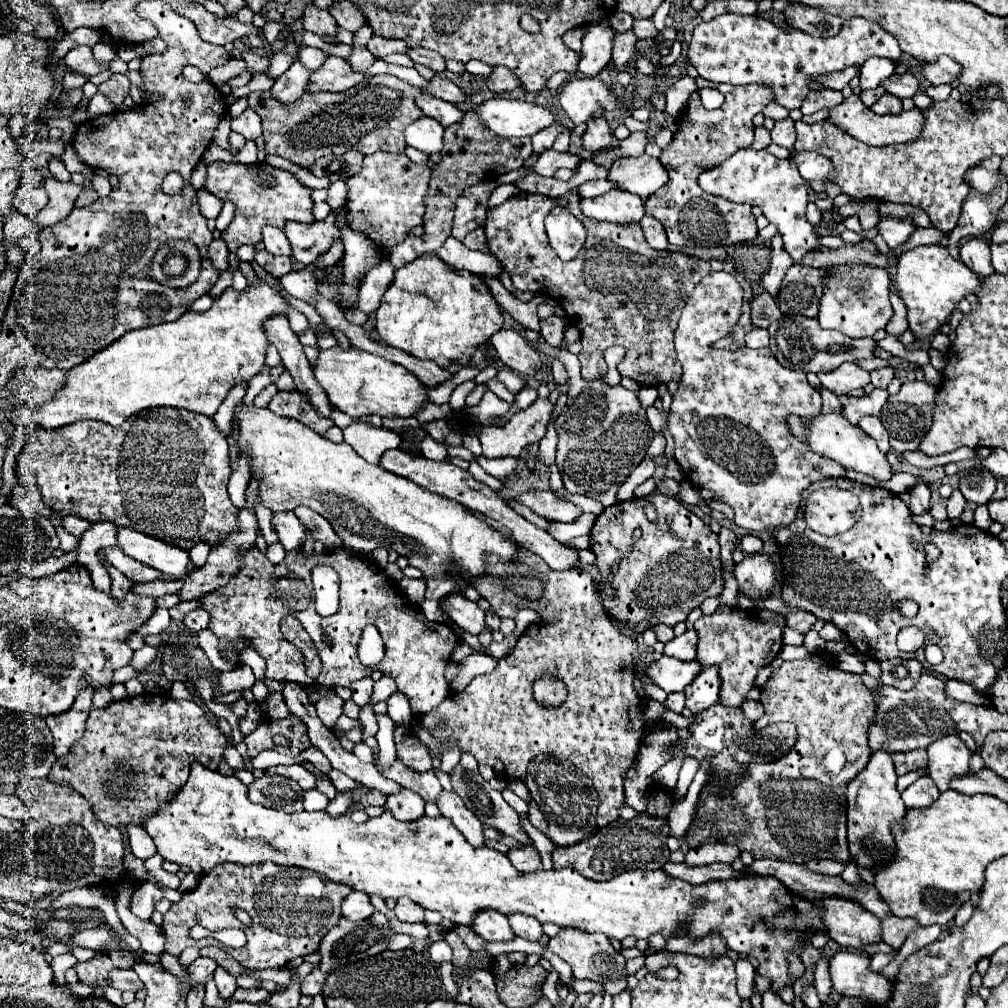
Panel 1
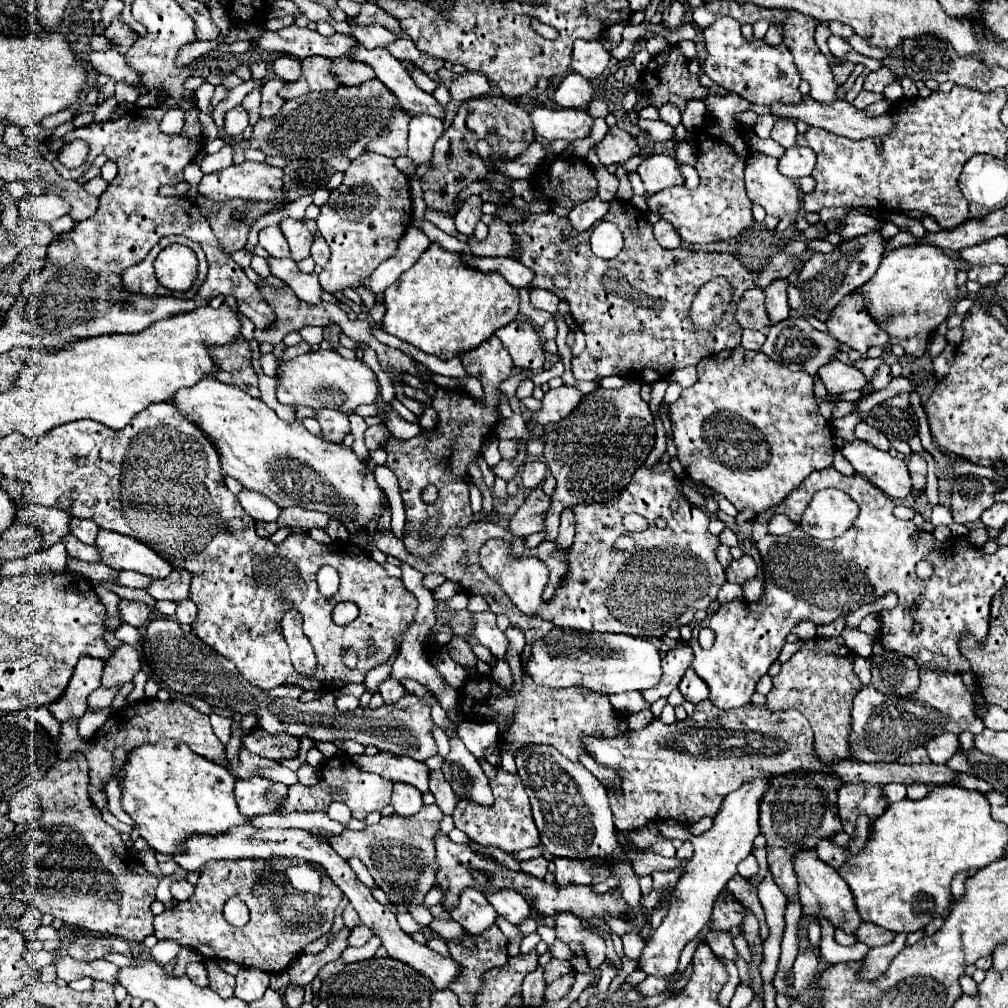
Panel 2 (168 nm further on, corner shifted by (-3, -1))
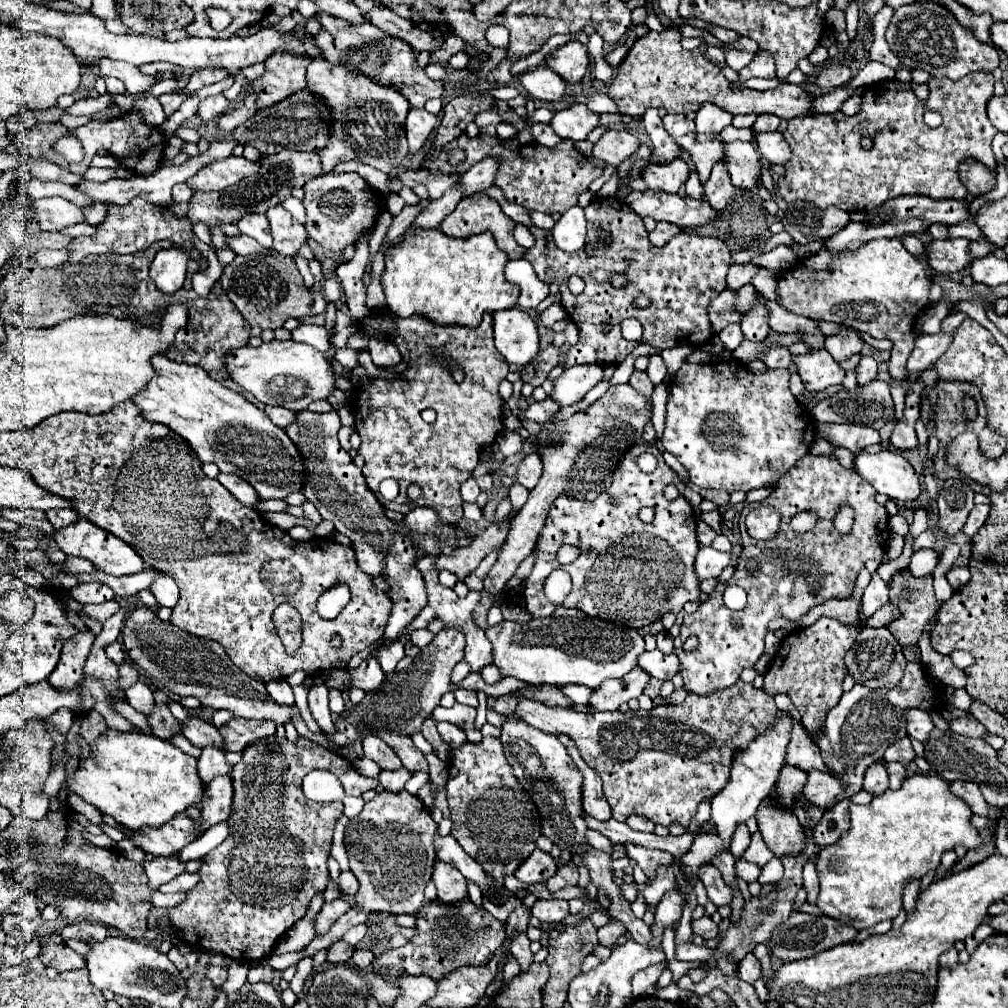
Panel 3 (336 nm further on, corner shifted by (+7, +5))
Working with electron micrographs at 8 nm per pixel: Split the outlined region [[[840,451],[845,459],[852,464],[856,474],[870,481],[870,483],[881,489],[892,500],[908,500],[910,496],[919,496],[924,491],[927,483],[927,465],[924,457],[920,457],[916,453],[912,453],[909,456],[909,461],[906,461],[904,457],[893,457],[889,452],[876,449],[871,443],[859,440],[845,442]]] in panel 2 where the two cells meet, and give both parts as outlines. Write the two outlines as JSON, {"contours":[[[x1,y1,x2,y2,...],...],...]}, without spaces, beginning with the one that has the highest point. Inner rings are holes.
{"contours":[[[867,441,845,442,840,450,856,470,856,474,881,489,890,499,909,499,912,478,904,457,893,457,889,452,873,447]],[[912,453,912,455,909,456,907,469,909,471,910,477,912,478,912,495,919,496,923,493,927,483,926,468,927,465,924,457,920,457,920,455,917,455,916,453]]]}

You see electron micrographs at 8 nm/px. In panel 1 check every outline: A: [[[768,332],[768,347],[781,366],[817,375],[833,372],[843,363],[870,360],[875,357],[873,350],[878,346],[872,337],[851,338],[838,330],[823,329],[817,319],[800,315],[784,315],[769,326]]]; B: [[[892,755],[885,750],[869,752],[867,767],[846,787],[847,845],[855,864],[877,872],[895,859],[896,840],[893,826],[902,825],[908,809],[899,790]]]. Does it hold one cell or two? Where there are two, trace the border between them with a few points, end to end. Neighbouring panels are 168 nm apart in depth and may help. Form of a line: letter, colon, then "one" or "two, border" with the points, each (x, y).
A: one
B: one

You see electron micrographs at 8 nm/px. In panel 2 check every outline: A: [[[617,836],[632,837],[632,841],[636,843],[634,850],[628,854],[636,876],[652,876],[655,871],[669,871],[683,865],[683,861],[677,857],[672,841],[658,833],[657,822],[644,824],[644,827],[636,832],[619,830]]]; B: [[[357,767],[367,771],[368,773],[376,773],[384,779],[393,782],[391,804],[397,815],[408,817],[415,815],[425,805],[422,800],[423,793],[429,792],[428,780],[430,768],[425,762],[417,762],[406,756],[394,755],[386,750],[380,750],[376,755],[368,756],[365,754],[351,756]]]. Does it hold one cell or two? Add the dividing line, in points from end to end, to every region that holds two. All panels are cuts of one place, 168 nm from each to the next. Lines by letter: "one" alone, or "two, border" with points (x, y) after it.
A: two, border (634, 849), (649, 849), (661, 856), (676, 857)
B: two, border (393, 783), (407, 782), (415, 786), (422, 793)

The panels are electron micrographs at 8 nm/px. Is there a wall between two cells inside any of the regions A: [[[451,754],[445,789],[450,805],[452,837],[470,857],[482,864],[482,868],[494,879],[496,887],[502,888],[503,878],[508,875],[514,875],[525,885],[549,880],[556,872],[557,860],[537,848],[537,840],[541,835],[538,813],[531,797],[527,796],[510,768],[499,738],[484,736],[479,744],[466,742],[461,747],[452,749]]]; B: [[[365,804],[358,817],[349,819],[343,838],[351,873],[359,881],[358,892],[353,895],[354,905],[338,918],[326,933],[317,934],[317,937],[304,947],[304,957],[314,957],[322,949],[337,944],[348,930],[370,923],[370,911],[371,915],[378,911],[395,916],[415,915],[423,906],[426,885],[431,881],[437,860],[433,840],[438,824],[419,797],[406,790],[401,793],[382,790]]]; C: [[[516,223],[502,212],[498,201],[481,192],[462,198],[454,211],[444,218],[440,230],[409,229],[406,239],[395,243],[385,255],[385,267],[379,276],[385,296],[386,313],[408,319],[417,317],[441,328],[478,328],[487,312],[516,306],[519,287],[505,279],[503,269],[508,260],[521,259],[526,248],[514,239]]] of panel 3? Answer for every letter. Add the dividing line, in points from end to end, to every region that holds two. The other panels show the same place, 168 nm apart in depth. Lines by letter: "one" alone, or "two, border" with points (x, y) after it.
A: two, border (536, 848), (518, 865), (513, 874)
B: one
C: two, border (440, 229), (442, 233), (460, 238), (488, 231), (493, 236), (495, 244), (508, 259)

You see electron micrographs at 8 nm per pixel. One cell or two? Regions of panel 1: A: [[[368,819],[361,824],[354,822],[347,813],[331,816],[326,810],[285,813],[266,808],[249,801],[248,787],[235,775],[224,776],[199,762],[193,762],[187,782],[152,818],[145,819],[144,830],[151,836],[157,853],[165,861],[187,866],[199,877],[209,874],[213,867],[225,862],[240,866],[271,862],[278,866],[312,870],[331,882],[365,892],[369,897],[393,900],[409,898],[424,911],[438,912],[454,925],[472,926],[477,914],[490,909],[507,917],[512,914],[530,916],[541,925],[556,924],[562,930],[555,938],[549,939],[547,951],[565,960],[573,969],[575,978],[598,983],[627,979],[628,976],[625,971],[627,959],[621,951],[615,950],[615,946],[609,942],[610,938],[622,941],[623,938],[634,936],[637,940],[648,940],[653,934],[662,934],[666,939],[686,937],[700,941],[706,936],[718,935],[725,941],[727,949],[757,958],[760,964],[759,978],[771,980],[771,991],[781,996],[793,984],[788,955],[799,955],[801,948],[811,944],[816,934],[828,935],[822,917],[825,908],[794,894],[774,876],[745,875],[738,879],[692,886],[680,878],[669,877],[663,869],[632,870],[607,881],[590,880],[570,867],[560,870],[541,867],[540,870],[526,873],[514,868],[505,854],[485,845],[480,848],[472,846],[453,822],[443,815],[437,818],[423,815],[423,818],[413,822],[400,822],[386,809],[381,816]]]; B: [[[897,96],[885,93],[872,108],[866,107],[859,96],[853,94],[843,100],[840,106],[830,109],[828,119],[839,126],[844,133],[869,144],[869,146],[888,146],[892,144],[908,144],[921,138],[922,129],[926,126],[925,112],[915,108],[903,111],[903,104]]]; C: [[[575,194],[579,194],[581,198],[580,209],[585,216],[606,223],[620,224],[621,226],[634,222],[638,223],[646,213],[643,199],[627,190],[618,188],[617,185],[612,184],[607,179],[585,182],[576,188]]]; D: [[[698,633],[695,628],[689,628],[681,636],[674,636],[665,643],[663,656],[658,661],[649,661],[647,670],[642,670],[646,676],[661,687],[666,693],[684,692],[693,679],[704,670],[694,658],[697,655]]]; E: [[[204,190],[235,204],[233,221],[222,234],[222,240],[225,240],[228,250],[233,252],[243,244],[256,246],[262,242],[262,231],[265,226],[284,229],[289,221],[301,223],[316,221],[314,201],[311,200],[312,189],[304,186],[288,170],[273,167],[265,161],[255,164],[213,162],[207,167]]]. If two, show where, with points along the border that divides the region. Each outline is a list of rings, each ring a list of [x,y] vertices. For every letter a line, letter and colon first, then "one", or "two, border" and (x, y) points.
A: two, border (562, 929), (568, 927), (589, 933), (600, 932), (609, 938)
B: two, border (869, 109), (877, 114), (899, 113), (903, 111)
C: two, border (617, 187), (612, 187), (602, 194), (581, 199)
D: two, border (663, 653), (681, 660), (693, 660)
E: one

